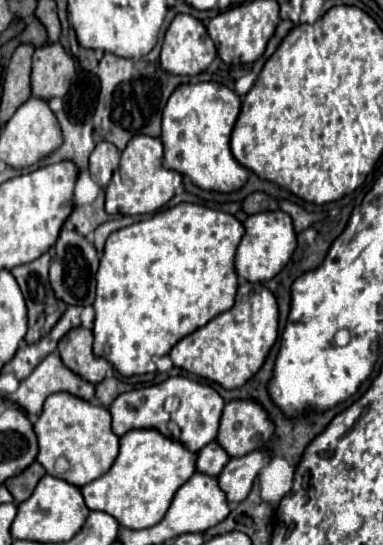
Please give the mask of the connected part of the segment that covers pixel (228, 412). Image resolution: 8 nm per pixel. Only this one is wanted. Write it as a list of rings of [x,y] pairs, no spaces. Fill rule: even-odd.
[[[230,400],[224,406],[218,442],[230,456],[244,456],[270,442],[274,422],[256,400]]]

